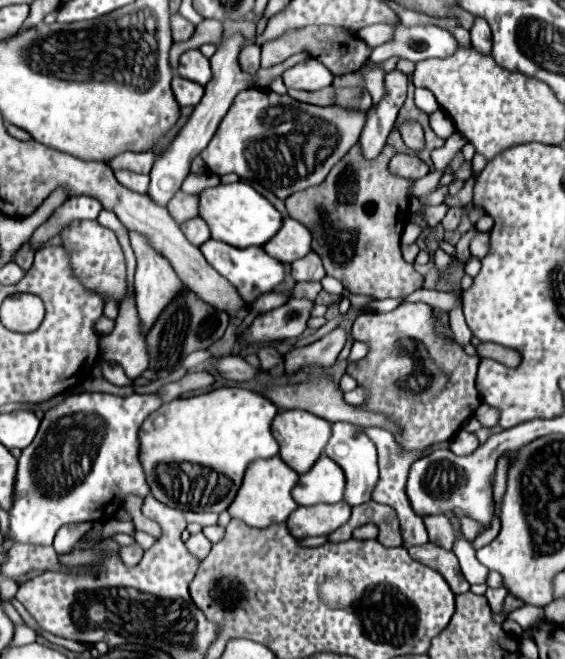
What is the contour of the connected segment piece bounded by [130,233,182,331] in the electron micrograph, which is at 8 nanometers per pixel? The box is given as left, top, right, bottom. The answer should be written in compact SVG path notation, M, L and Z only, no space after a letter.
M130 233L130 245L134 249L136 255L136 307L138 307L138 315L140 321L144 325L144 329L148 331L150 325L154 325L156 317L162 313L162 309L176 297L176 293L182 289L180 279L176 277L172 265L168 265L166 257L160 257L160 253L156 253L156 249L152 249L152 245L146 241L146 237L142 233Z

